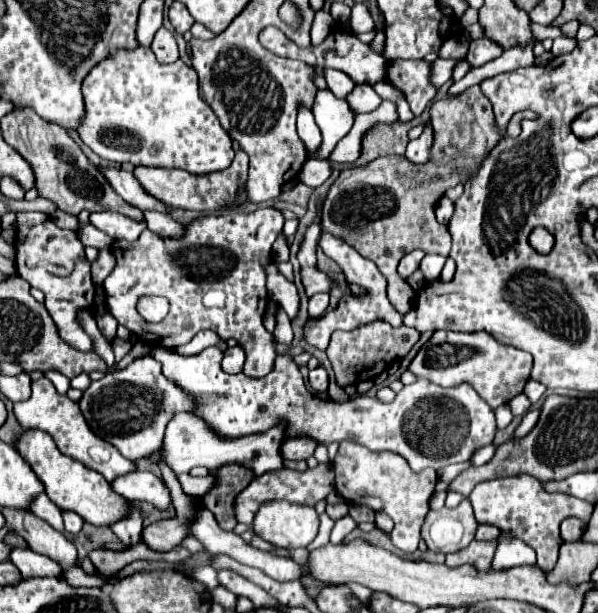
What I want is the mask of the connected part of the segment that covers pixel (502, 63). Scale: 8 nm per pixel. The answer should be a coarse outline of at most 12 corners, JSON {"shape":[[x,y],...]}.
{"shape":[[533,48],[506,50],[500,58],[472,68],[450,86],[450,96],[494,78],[496,74],[530,66]]}

